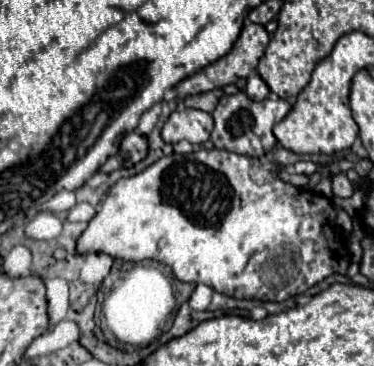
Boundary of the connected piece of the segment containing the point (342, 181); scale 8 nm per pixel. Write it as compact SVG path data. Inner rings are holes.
M343 173L333 175L331 185L333 185L333 195L337 195L337 197L351 197L351 193L353 193L353 183Z

